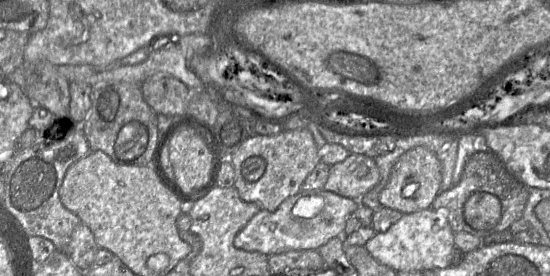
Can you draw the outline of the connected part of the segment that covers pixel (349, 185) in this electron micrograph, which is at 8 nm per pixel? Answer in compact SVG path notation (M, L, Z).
M356 153L330 166L324 190L359 200L380 181L375 159Z

